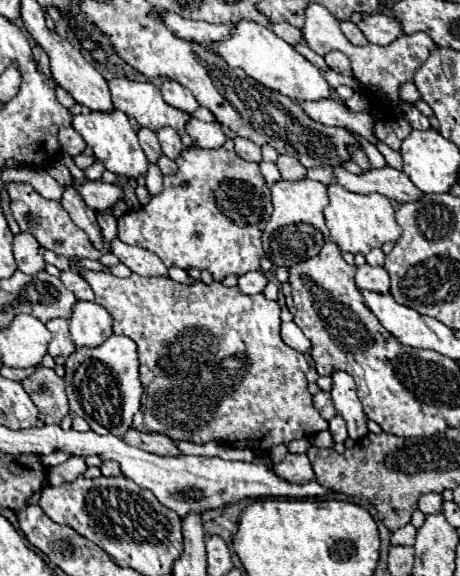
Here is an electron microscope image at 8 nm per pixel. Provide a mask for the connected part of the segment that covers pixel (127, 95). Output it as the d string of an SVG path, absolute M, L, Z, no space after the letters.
M113 78L113 80L109 82L109 90L111 90L111 96L113 96L113 106L115 106L117 110L125 112L125 114L135 116L135 120L139 122L139 126L145 126L145 128L149 128L149 130L153 130L153 132L157 132L159 128L171 126L171 128L175 128L175 130L179 132L181 142L183 142L185 148L191 148L191 146L195 144L195 142L191 140L191 136L187 136L187 130L185 130L185 126L187 126L187 122L191 120L191 116L189 116L187 112L179 110L179 108L169 106L169 104L163 100L159 88L153 86L151 82L133 82L133 80L127 80L127 78Z

